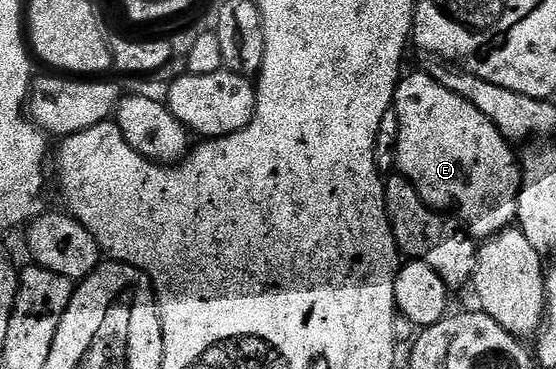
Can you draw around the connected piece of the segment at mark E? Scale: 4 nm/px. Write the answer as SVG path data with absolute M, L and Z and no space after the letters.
M424 71L424 73L412 73L409 77L408 74L401 76L400 83L396 86L394 112L398 119L395 168L398 170L399 176L404 177L413 185L418 191L418 195L428 206L435 209L438 213L451 214L463 226L468 236L473 239L493 237L494 234L502 232L515 222L516 212L518 211L518 195L520 194L520 175L522 172L521 166L518 164L517 154L516 157L512 154L513 146L500 134L498 127L494 127L494 123L490 123L490 119L486 119L486 115L482 115L482 111L478 111L478 107L474 107L474 103L462 99L462 95L454 95L454 91L442 87L442 83L435 81L431 72Z

